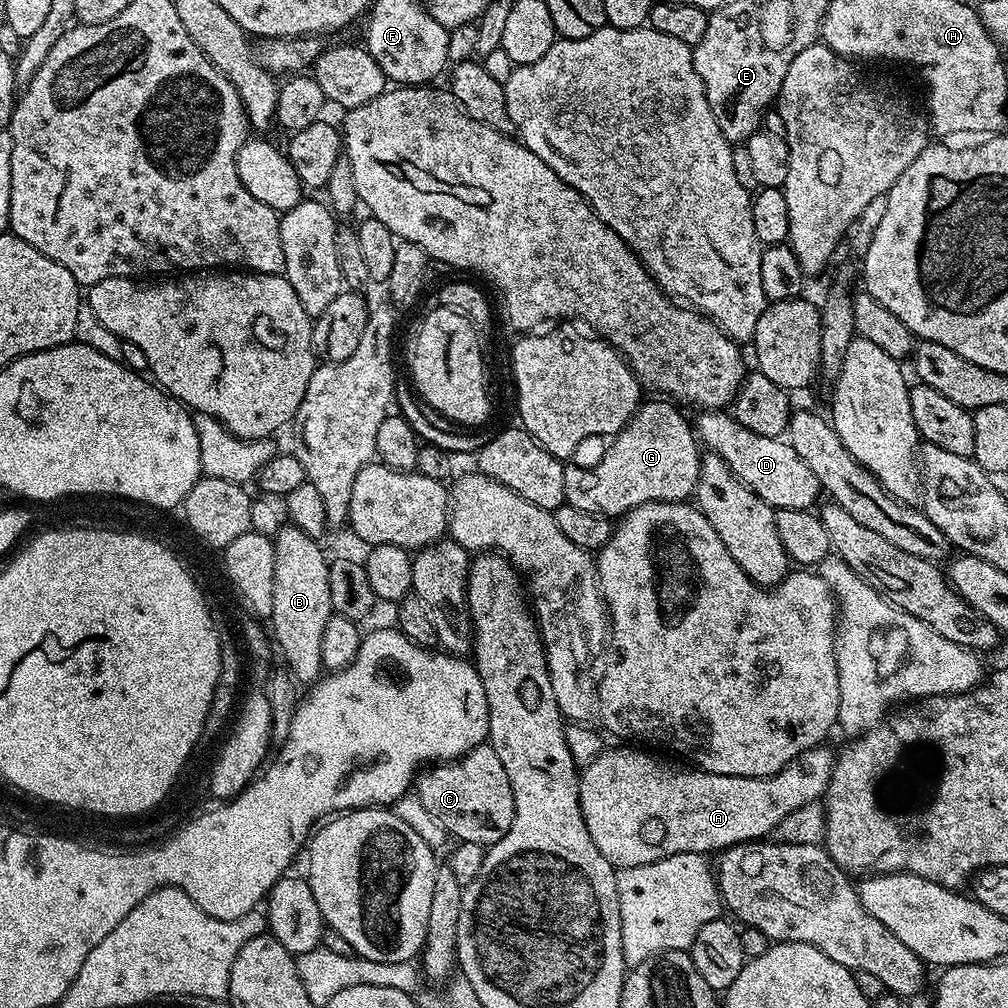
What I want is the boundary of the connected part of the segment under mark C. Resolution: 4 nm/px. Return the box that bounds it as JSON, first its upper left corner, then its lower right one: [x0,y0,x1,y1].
[414,743,514,846]

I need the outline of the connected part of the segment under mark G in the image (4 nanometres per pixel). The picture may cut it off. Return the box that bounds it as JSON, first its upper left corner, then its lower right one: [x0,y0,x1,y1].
[564,398,702,518]

